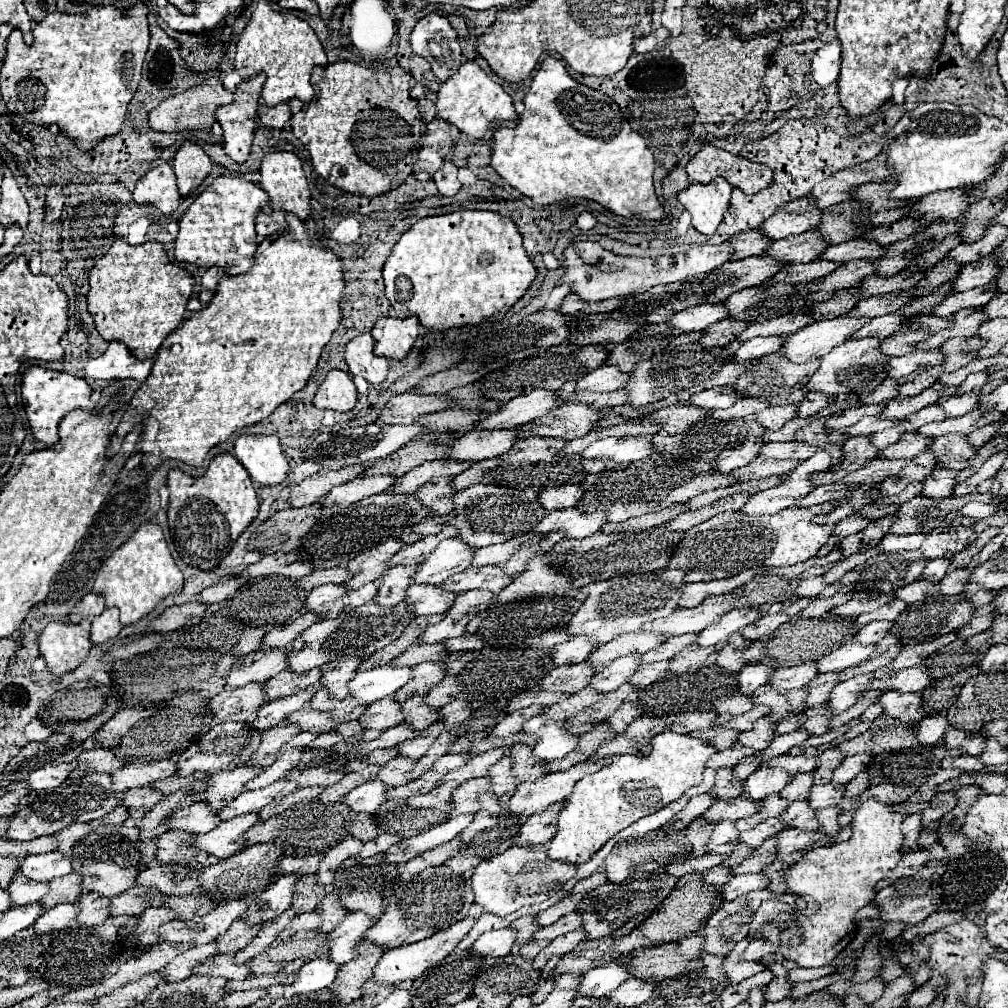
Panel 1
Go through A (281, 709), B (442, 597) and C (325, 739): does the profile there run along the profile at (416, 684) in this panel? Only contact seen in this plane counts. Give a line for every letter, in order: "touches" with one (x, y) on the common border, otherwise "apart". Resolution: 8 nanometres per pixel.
A: apart
B: apart
C: apart

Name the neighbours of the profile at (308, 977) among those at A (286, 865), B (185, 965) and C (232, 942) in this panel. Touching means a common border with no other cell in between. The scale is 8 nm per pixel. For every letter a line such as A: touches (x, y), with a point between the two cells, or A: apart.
A: apart
B: apart
C: apart

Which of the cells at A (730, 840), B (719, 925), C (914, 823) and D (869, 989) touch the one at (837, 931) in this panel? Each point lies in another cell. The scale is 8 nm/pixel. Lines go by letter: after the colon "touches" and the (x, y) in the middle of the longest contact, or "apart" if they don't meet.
A: apart
B: touches (754, 914)
C: touches (903, 833)
D: apart

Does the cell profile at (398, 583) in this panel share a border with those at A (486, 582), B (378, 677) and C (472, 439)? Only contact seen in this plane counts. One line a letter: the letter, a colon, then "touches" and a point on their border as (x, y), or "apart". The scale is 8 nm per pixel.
A: apart
B: apart
C: apart

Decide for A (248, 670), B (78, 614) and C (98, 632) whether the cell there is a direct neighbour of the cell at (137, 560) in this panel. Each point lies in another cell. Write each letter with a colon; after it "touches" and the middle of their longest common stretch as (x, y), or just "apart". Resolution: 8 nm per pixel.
A: apart
B: touches (101, 596)
C: touches (118, 613)

